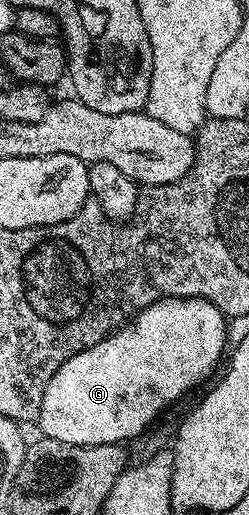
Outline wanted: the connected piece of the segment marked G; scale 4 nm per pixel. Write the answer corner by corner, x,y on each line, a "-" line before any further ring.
160,297
157,302
150,303
144,311
139,312
130,321
124,323
119,330
112,331
111,334
106,335
97,345
93,345
89,349
69,357
69,361
65,361
65,365
61,365
61,369
57,369
57,373
53,373
53,377
49,381
49,385
45,385
45,393
41,397
41,409
37,420
37,426
43,430
40,432
49,438
56,438
57,441
72,443
73,445
126,444
128,442
127,439
137,438
166,407
173,406
182,395
189,394
194,387
201,386
211,374
213,374
212,376
216,374
215,366
218,365
219,358
221,358
221,363
225,352
228,350
227,324
229,324
228,317
223,314
217,305
213,305
209,301
204,299
169,299

